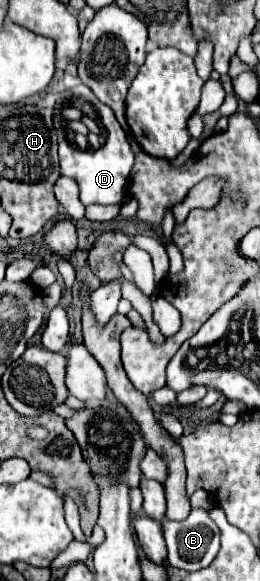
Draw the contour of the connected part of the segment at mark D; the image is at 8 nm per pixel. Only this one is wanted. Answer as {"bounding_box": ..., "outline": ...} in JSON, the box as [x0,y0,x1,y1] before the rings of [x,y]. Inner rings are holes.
{"bounding_box":[53,85,133,205],"outline":[[[77,85],[61,93],[55,111],[53,125],[59,139],[61,175],[77,181],[81,191],[81,203],[91,205],[113,205],[119,203],[129,187],[129,173],[133,167],[133,151],[127,141],[123,127],[117,123],[111,107],[101,103],[87,85]],[[73,121],[83,121],[89,129],[87,135],[73,131]]]}

